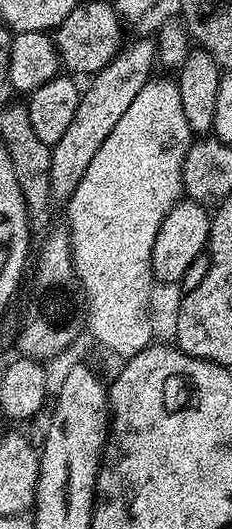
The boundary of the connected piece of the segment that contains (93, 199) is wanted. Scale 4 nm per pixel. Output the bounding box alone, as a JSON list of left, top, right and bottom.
[66,78,194,360]

